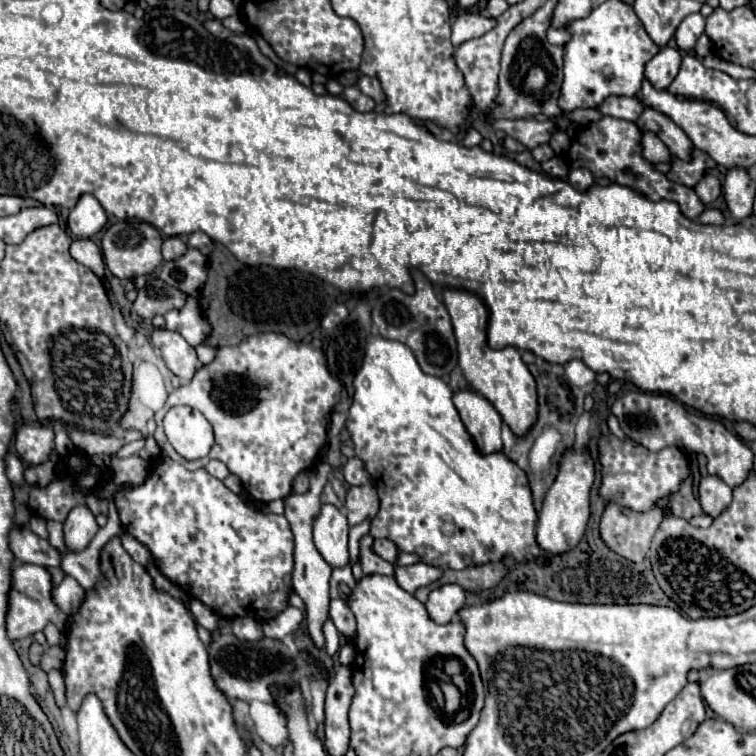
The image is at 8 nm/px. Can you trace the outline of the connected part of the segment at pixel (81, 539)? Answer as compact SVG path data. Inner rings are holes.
M81 504L81 506L75 506L67 520L63 522L63 532L65 532L65 544L67 544L67 550L71 552L79 552L83 548L87 548L87 544L91 542L91 538L97 534L99 526L95 522L95 516L93 512L89 510L89 506Z

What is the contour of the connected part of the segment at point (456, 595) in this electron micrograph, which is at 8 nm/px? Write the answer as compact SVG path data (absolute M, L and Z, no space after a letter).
M443 584L429 594L425 608L437 624L447 624L465 606L465 590L459 584Z

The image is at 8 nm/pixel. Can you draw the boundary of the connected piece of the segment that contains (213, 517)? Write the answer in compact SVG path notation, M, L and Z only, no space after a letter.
M167 456L151 460L149 466L147 482L117 490L115 504L123 528L149 548L157 568L185 592L201 590L201 602L223 618L253 616L265 622L285 610L293 572L293 534L287 518L253 510L239 494L231 492L203 468L191 472Z

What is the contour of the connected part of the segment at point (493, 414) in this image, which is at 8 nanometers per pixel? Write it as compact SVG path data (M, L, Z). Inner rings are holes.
M463 388L453 394L453 404L459 416L473 436L477 448L485 454L501 450L501 416L489 400L485 400L473 388Z

